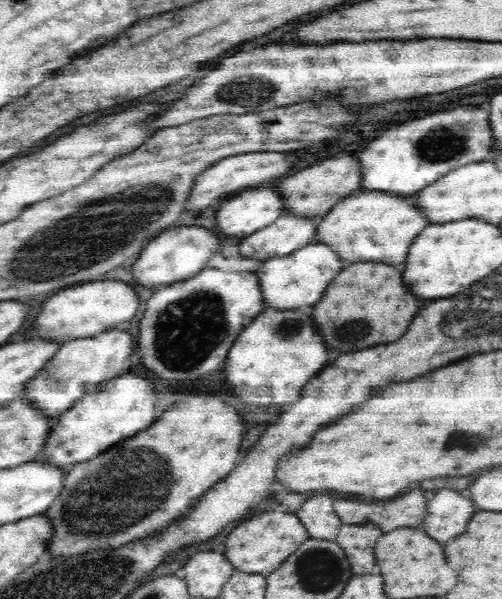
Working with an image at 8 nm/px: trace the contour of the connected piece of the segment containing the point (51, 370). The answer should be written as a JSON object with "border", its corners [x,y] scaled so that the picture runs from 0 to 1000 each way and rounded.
{"border":[[[253,553],[193,554],[189,563],[125,571],[112,596],[52,641],[52,663],[46,668],[70,674],[96,696],[114,698],[127,686],[141,683],[149,671],[173,656],[185,656],[193,649],[193,639],[205,639],[237,626],[245,603],[253,603],[265,593],[265,586],[269,569],[265,559]]]}

